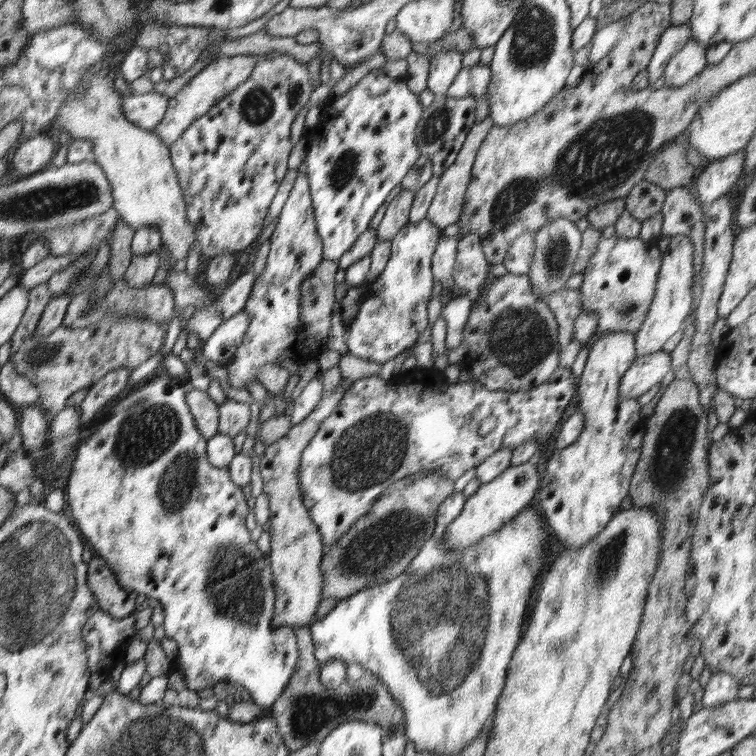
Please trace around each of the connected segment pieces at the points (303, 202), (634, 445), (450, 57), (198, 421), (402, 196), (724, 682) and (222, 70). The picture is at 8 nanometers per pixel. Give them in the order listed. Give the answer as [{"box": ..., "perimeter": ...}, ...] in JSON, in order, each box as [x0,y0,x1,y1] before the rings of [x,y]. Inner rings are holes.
[{"box":[227,171,323,390],"perimeter":[[[298,171],[297,179],[281,213],[277,217],[278,223],[269,238],[270,248],[267,261],[259,277],[255,280],[250,296],[243,308],[251,316],[249,327],[244,333],[241,345],[236,349],[230,364],[227,365],[228,384],[236,390],[246,390],[246,384],[257,379],[256,374],[264,364],[279,364],[279,362],[282,362],[280,358],[294,359],[296,358],[294,348],[296,350],[307,348],[307,334],[301,321],[301,284],[313,274],[314,270],[323,261],[323,244],[317,234],[306,173],[299,173]]]},{"box":[539,332,646,548],"perimeter":[[[614,332],[601,336],[592,346],[588,353],[588,358],[585,364],[583,373],[578,377],[577,393],[580,396],[580,412],[584,415],[584,431],[580,433],[580,437],[572,445],[564,448],[562,451],[554,451],[548,460],[546,466],[545,476],[541,478],[539,483],[540,492],[540,505],[542,505],[542,512],[546,515],[548,526],[552,528],[552,532],[556,534],[558,542],[564,548],[580,548],[588,544],[595,536],[598,536],[604,527],[610,522],[610,519],[620,510],[620,505],[629,496],[629,487],[631,478],[636,469],[638,460],[642,450],[642,442],[646,434],[646,419],[640,417],[641,405],[637,399],[624,399],[619,398],[619,382],[624,372],[629,369],[629,366],[635,361],[635,334],[631,332]]]},{"box":[428,48,462,97],"perimeter":[[[453,48],[441,50],[430,58],[428,90],[435,97],[446,95],[462,68],[462,54]]]},{"box":[186,389,219,440],"perimeter":[[[192,389],[186,393],[189,413],[203,438],[207,440],[218,434],[219,406],[206,391]]]},{"box":[377,191,415,242],"perimeter":[[[402,191],[389,204],[378,228],[377,242],[392,240],[396,234],[409,224],[409,214],[415,191]]]},{"box":[702,672,741,707],"perimeter":[[[713,672],[704,688],[702,707],[720,707],[732,700],[738,700],[738,689],[741,687],[734,677],[727,672]]]},{"box":[154,55,263,144],"perimeter":[[[261,55],[225,56],[214,60],[200,70],[174,98],[169,98],[166,114],[154,132],[167,144],[172,144],[178,137],[211,106],[214,106],[222,97],[226,97],[240,84],[244,83],[250,72],[263,59]]]}]

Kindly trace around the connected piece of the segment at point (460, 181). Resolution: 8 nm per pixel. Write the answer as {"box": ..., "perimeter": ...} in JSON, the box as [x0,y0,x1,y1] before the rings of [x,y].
{"box":[425,115,493,230],"perimeter":[[[490,115],[472,126],[466,135],[465,141],[462,143],[455,161],[439,176],[439,183],[436,194],[430,203],[425,218],[430,220],[438,229],[443,230],[448,226],[458,222],[462,205],[465,203],[465,192],[471,179],[471,170],[477,157],[478,149],[482,141],[486,138],[488,132],[493,127],[493,120]]]}

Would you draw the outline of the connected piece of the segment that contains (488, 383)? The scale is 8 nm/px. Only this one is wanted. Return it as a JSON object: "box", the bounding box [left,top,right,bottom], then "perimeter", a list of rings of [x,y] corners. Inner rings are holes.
{"box":[462,273,559,391],"perimeter":[[[507,273],[496,277],[485,290],[485,295],[471,305],[463,331],[462,342],[466,344],[467,365],[470,380],[478,381],[491,391],[529,391],[550,378],[559,367],[558,325],[552,310],[536,296],[527,274]]]}

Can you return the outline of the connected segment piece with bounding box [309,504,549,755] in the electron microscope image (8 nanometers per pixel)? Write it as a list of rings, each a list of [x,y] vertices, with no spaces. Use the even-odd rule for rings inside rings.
[[[528,504],[524,507],[509,523],[504,524],[496,532],[489,534],[479,540],[476,544],[471,544],[462,554],[454,549],[447,549],[444,535],[437,539],[432,534],[421,546],[416,558],[410,562],[410,566],[402,571],[400,575],[395,576],[392,580],[372,585],[370,588],[362,589],[360,592],[349,596],[348,598],[338,600],[337,605],[322,619],[316,619],[310,626],[312,642],[314,645],[315,659],[320,665],[326,664],[335,658],[343,660],[347,665],[351,663],[359,664],[366,671],[374,673],[388,692],[393,700],[403,710],[405,734],[408,740],[414,742],[416,751],[430,751],[437,755],[460,752],[467,744],[470,744],[479,734],[487,727],[491,717],[496,712],[496,705],[500,699],[509,664],[521,641],[524,632],[522,632],[522,622],[528,616],[528,610],[532,604],[532,590],[536,585],[538,576],[544,570],[546,558],[548,558],[548,533],[544,529],[542,519],[534,505]]]

